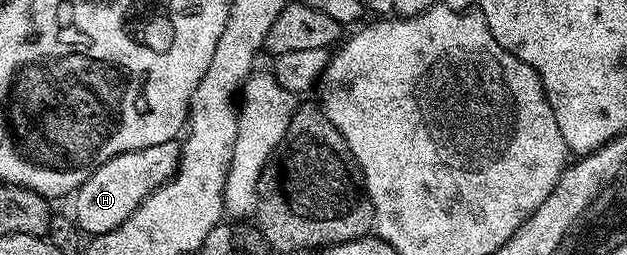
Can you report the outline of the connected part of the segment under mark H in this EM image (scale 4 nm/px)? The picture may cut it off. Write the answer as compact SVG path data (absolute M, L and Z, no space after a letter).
M174 139L109 158L109 162L102 164L77 189L73 219L78 224L79 231L96 237L121 226L121 222L125 222L125 218L129 218L129 214L133 214L133 210L143 204L143 200L152 196L178 172L180 151L180 141Z

